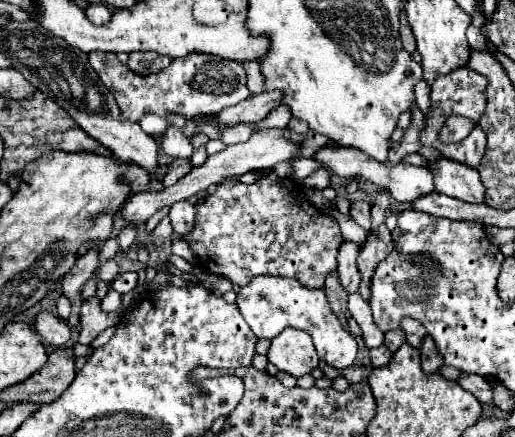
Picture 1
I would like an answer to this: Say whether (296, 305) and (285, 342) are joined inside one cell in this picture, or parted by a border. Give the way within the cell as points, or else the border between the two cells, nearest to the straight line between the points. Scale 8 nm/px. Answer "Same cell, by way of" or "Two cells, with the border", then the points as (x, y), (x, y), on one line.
Two cells, with the border (271, 340), (288, 327), (301, 329), (312, 337), (314, 347), (322, 361)

